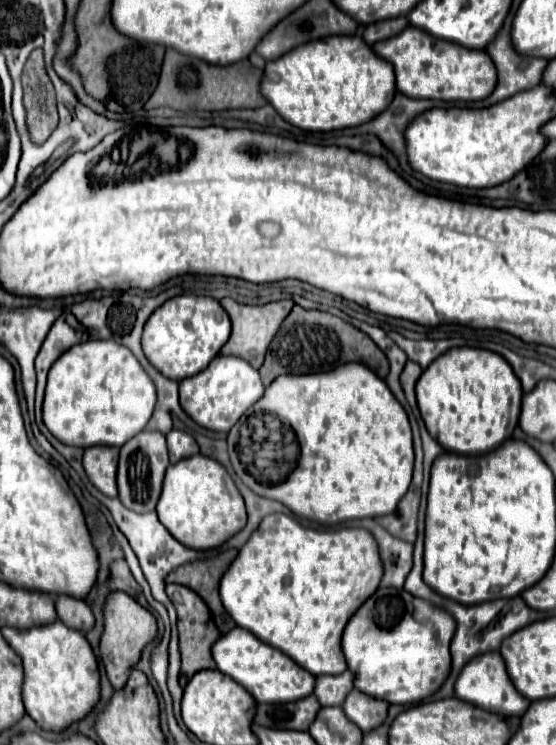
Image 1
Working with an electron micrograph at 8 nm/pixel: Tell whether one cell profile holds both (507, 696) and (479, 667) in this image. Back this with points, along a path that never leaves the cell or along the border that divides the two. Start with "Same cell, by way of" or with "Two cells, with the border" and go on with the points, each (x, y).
Same cell, by way of (507, 687), (492, 688)

